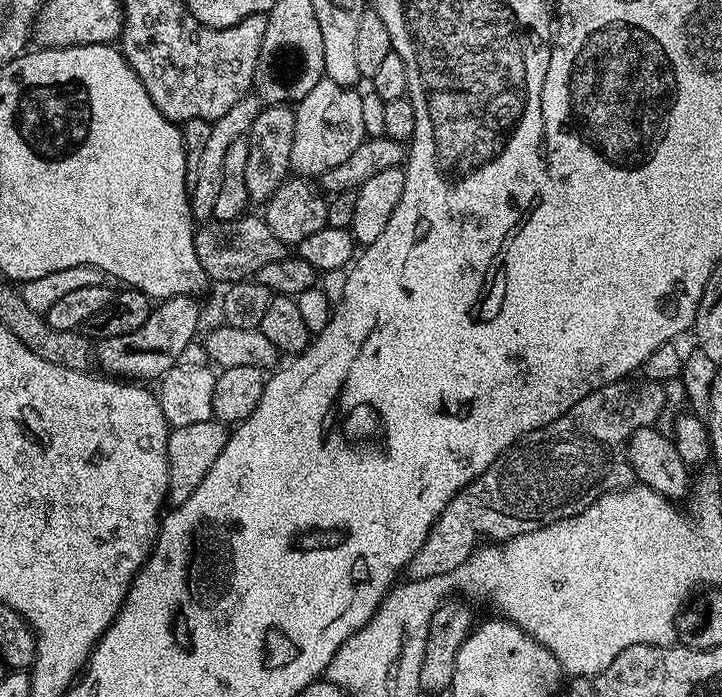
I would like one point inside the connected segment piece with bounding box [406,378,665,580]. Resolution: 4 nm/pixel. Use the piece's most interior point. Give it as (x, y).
(554, 472)

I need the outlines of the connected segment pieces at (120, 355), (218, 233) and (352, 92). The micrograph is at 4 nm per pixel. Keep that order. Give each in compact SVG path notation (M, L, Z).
M175 296L161 300L153 307L150 318L146 318L146 323L138 326L134 334L118 334L114 338L99 341L94 348L95 363L100 363L99 371L128 382L159 381L160 377L177 366L178 354L197 339L200 302L195 296Z
M245 214L233 220L214 220L201 223L196 228L196 262L206 270L209 281L220 283L220 286L236 284L240 280L255 277L262 266L270 262L284 260L290 254L289 245L274 236L265 217L258 214Z
M323 78L295 105L294 146L290 149L291 171L304 178L319 178L328 168L336 167L354 153L366 137L362 126L362 95L355 87L347 88Z

